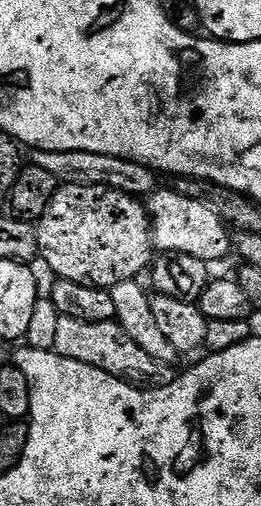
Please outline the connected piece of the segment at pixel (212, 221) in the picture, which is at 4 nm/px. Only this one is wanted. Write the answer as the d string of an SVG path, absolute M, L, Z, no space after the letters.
M157 189L147 196L148 217L152 221L152 242L161 252L186 253L190 257L198 257L203 263L215 265L224 259L234 247L234 235L227 223L210 209L210 205L202 205L202 201L194 201L190 197L180 195L175 189Z

